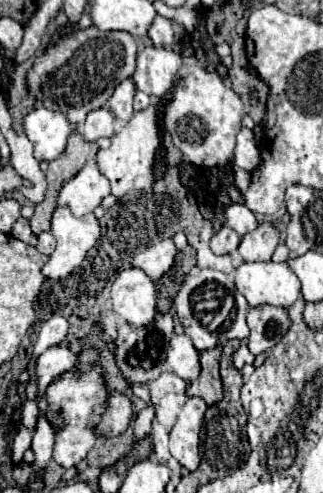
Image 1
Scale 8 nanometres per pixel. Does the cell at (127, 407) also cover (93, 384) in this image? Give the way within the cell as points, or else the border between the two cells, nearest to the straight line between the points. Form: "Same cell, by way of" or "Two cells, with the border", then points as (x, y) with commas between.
Two cells, with the border (97, 438), (94, 432), (94, 428), (97, 424), (99, 424), (100, 417), (103, 416), (105, 402), (107, 401), (109, 389)

